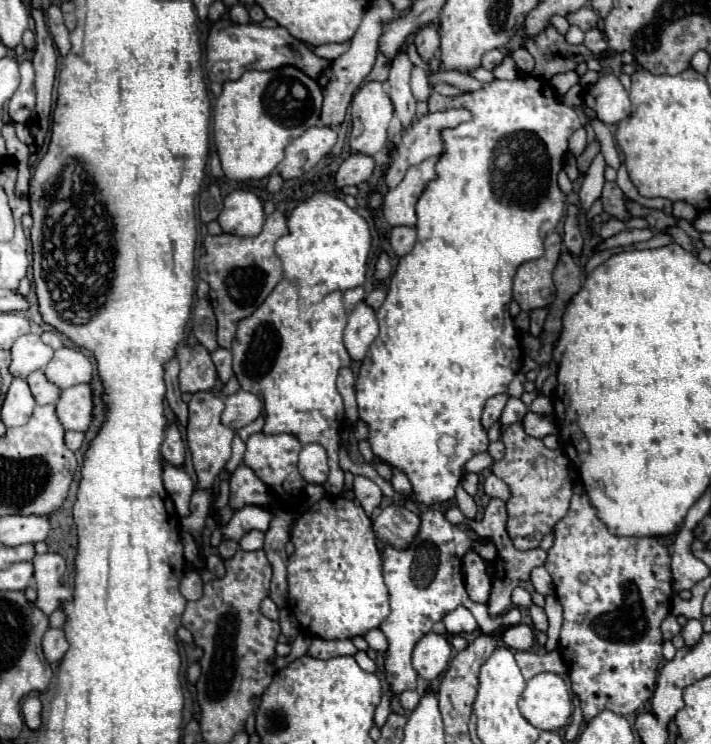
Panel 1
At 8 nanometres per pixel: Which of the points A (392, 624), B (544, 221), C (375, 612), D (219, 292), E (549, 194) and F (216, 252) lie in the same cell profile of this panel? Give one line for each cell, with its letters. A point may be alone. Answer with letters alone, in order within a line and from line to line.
A
B E
C
D F

